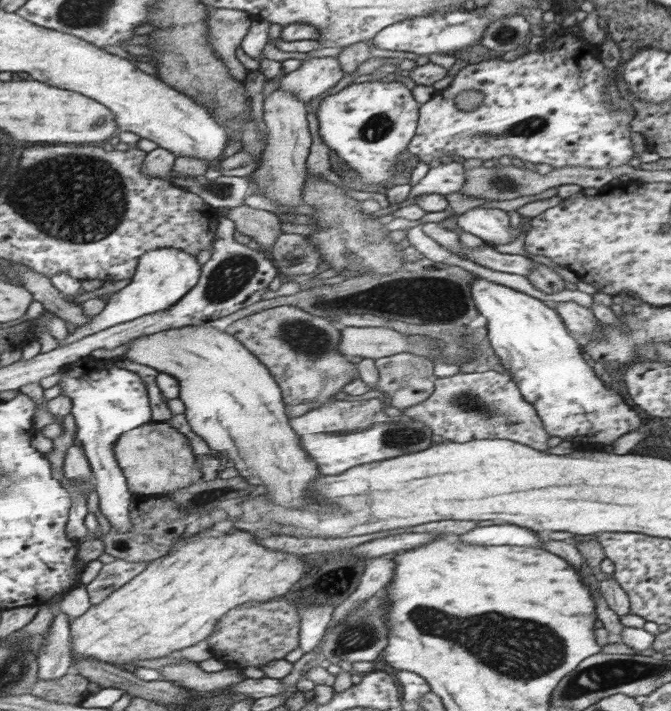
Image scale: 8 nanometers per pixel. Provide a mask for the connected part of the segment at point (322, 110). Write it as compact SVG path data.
M370 78L325 96L313 113L318 121L319 136L326 145L336 150L364 182L384 186L394 175L398 155L408 150L408 144L414 138L418 108L420 104L403 83L392 78Z

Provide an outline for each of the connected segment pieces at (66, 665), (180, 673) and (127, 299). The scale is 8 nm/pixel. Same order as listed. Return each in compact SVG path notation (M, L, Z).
M58 611L48 642L40 654L40 678L48 681L59 680L74 671L73 632L70 615Z
M181 660L174 666L161 667L158 671L166 677L166 680L172 680L204 694L230 690L230 687L247 679L242 669L239 672L238 667L233 666L223 672L208 673L200 664L188 660Z
M166 247L150 251L142 258L136 276L129 286L108 296L106 308L96 315L92 322L86 322L81 327L73 328L70 336L60 342L60 346L74 344L83 338L88 338L91 334L98 334L121 323L136 321L137 318L168 310L177 305L182 298L186 298L198 286L204 274L205 265L195 254L189 253L187 250Z

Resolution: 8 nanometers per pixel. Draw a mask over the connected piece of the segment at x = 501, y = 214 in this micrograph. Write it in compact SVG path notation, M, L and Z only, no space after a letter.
M476 207L476 208L472 208L472 210L468 210L468 212L466 212L465 214L460 214L460 216L454 216L453 215L453 211L451 208L448 209L448 211L452 212L452 216L450 218L454 219L454 221L456 221L456 225L458 225L458 227L460 229L463 229L464 232L472 234L474 236L477 236L478 238L481 238L483 241L488 242L488 244L494 244L494 245L498 245L498 244L506 244L508 242L512 242L522 231L523 228L520 228L520 226L518 226L517 228L512 228L510 226L510 215L511 212L506 212L506 210L500 210L500 208L481 208L481 207Z

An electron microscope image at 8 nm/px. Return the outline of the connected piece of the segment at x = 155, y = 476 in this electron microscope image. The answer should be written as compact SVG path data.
M166 421L152 422L124 433L115 444L115 451L120 466L129 478L131 491L142 498L173 493L204 476L197 467L197 455L190 438Z

